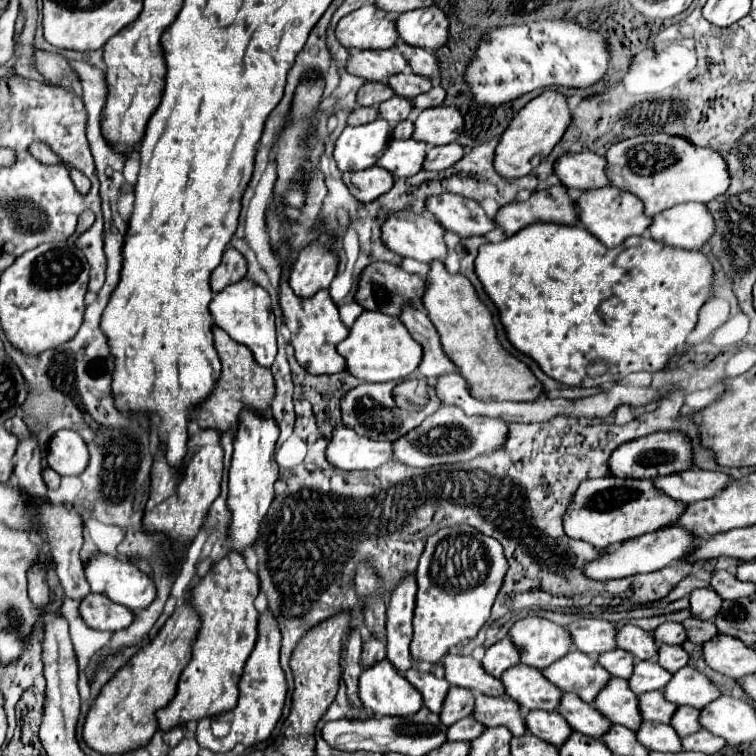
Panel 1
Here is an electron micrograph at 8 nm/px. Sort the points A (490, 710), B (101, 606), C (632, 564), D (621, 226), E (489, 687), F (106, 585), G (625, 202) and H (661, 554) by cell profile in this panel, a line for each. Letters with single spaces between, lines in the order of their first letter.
A
B
C H
D G
E
F

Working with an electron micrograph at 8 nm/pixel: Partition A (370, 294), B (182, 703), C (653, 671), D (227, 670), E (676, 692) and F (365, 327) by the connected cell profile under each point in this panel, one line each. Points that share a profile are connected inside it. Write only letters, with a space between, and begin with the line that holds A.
A
B D
C
E
F

